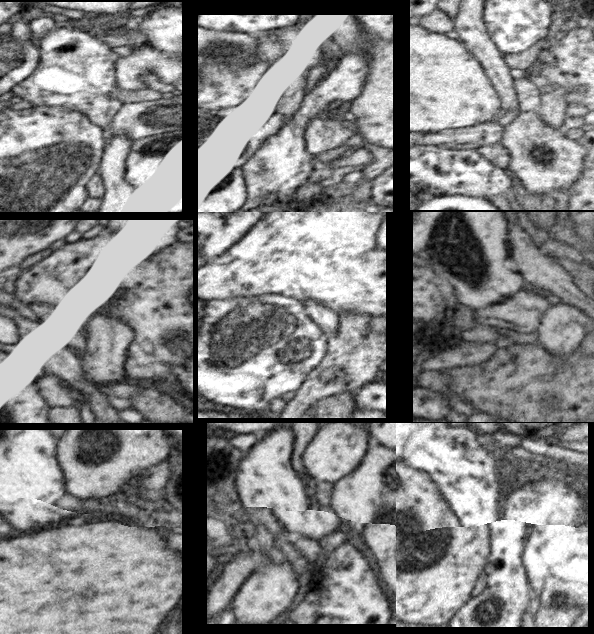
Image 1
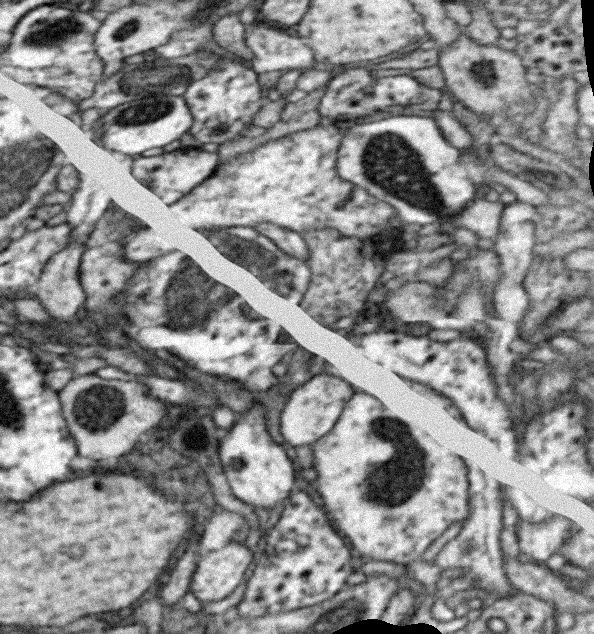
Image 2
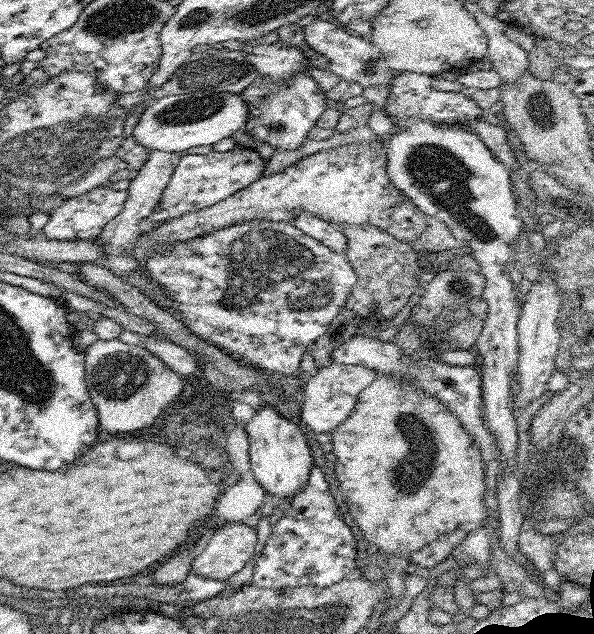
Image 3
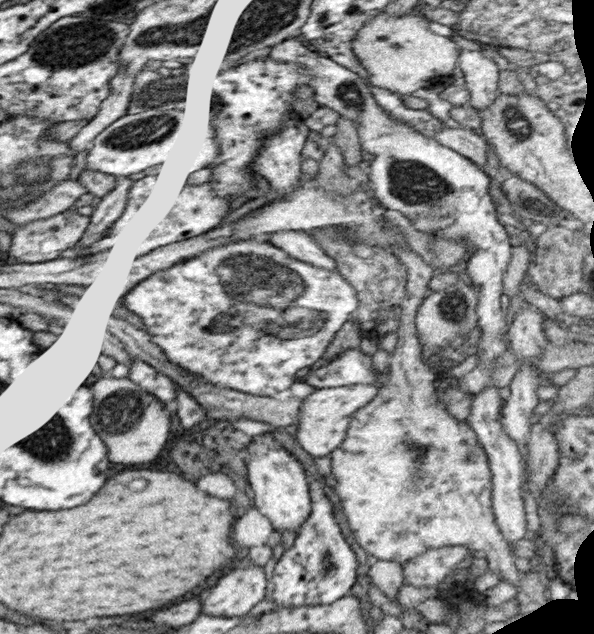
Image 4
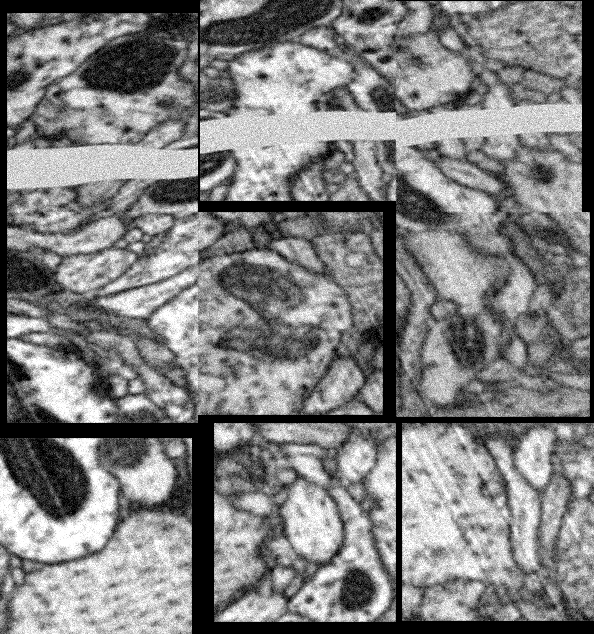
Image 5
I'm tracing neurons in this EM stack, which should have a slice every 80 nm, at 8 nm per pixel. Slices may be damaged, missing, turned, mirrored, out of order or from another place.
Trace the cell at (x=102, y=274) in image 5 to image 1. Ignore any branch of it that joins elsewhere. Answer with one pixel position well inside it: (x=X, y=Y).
(x=169, y=327)

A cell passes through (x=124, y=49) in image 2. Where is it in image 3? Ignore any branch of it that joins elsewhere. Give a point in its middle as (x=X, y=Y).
(x=233, y=13)

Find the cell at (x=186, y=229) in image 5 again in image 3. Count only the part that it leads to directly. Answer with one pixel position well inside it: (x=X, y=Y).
(x=201, y=181)

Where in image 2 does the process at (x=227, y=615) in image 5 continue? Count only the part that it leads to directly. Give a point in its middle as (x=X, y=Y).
(x=220, y=573)

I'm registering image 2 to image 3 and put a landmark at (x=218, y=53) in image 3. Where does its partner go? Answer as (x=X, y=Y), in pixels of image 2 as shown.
(x=153, y=60)

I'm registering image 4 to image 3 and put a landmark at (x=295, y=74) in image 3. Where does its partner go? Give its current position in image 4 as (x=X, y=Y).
(x=274, y=101)

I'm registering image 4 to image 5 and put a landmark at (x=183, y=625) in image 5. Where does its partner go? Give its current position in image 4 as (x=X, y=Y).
(x=185, y=577)

